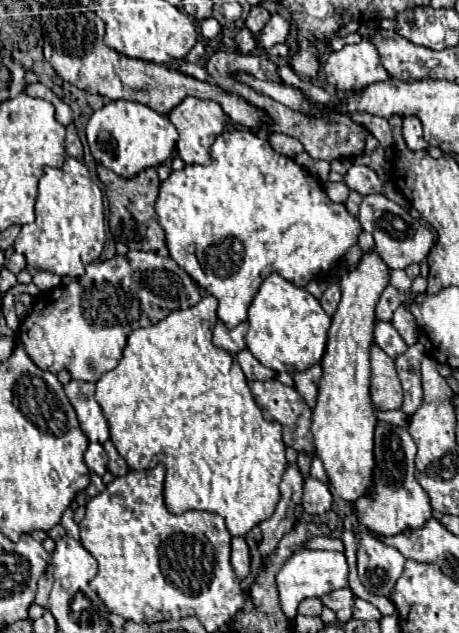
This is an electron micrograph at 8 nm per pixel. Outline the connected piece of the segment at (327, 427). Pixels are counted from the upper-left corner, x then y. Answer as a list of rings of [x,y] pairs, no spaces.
[[[371,251],[365,253],[355,271],[341,279],[343,297],[329,329],[327,351],[323,355],[319,397],[313,409],[311,433],[315,437],[315,451],[325,465],[331,485],[345,501],[369,493],[373,475],[373,429],[377,423],[369,397],[369,347],[373,343],[375,305],[381,291],[389,283],[389,267]]]

